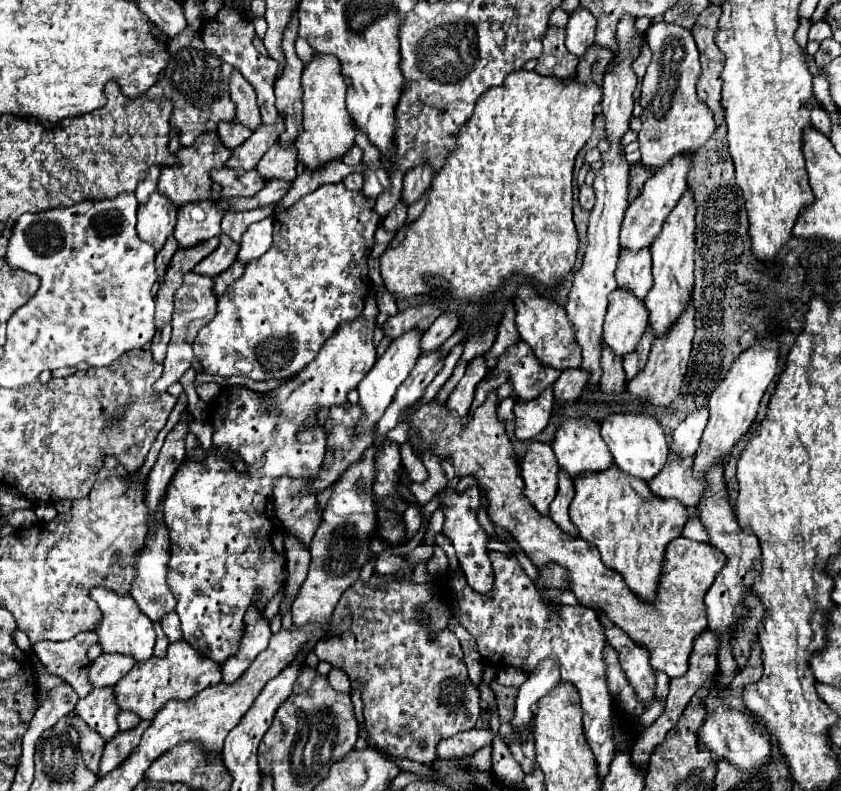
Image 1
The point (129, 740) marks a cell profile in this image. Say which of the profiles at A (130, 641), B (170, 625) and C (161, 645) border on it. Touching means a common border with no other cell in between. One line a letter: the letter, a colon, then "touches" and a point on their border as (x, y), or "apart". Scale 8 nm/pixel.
A: apart
B: apart
C: apart

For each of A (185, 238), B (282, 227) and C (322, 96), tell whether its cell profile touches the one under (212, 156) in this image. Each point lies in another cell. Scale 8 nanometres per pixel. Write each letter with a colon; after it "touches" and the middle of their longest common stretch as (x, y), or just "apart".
A: touches (195, 201)
B: apart
C: apart

